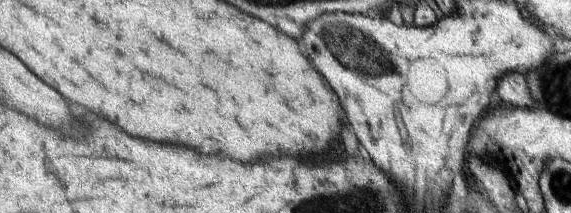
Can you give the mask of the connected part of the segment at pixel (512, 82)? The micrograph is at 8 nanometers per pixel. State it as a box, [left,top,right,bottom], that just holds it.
[497,74,538,109]

